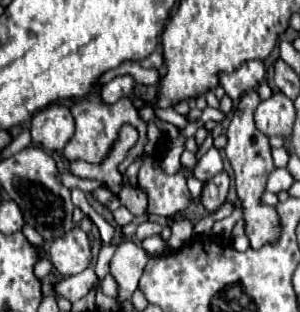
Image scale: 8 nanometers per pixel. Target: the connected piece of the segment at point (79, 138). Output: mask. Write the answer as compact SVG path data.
M93 91L91 95L87 95L87 97L83 97L81 101L77 101L77 103L73 103L71 105L71 115L73 115L73 119L75 119L75 135L71 137L71 141L65 145L65 149L63 149L63 155L69 159L69 161L75 161L75 159L83 159L83 161L87 161L87 163L103 163L103 159L107 159L109 157L109 153L111 153L111 145L119 139L119 129L123 127L123 125L133 125L135 129L137 129L137 133L139 133L139 139L137 139L137 143L127 151L127 157L123 159L123 163L119 165L119 171L121 173L125 173L125 169L143 153L143 145L145 145L145 141L147 141L147 123L139 117L139 113L137 113L137 109L135 109L135 105L131 103L131 99L127 97L127 99L121 99L121 101L117 101L117 103L113 103L113 105L107 105L107 103L103 103L101 99L99 99L99 93L97 91Z

